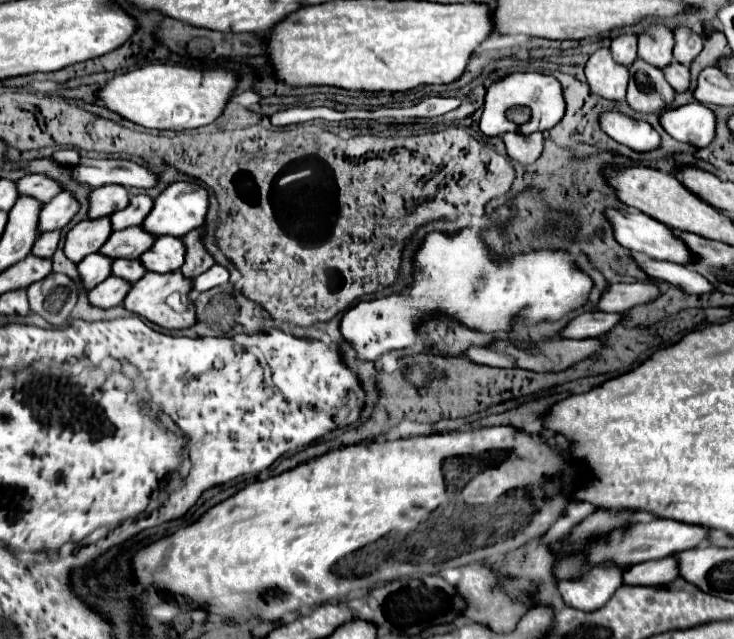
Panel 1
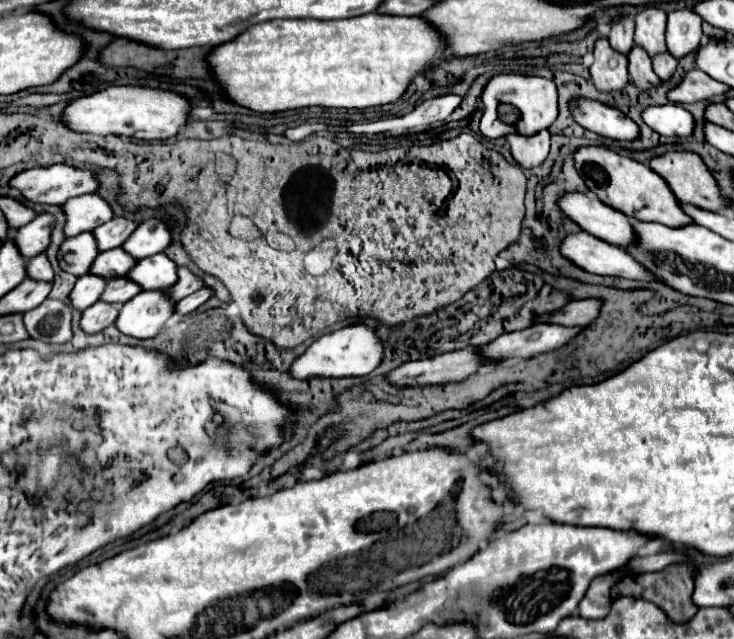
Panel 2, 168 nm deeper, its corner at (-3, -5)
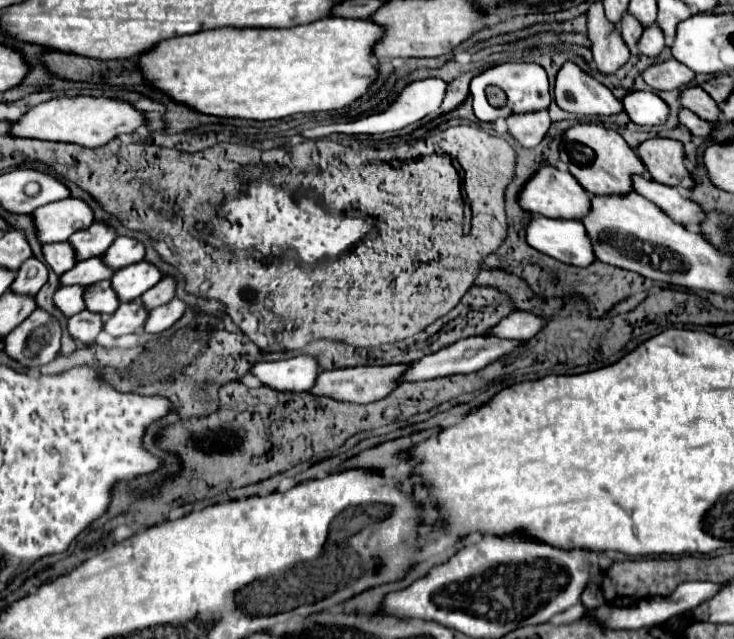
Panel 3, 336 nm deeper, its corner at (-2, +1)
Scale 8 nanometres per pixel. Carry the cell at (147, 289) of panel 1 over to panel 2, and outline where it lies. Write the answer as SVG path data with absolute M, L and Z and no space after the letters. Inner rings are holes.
M140 291L122 305L116 327L138 339L156 337L172 315L174 301L170 301L168 291Z

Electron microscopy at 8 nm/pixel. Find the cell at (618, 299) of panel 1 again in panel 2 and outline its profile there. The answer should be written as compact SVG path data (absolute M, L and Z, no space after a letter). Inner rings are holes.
M578 299L578 301L568 303L562 311L558 311L558 315L554 315L554 319L544 319L542 323L586 327L600 315L600 309L602 309L600 299Z

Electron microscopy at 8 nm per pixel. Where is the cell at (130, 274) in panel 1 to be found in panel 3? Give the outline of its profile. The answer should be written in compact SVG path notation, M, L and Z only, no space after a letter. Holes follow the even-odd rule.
M97 281L89 287L85 287L83 299L85 299L87 311L99 313L103 317L109 317L119 307L117 297L113 297L113 291L109 291L109 281Z

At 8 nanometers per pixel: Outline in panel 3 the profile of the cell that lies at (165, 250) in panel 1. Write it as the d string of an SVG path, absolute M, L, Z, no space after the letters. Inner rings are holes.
M139 261L135 265L129 265L121 271L117 271L111 277L111 289L117 293L119 301L135 301L139 299L147 289L151 289L161 279L161 273L155 265L147 261Z

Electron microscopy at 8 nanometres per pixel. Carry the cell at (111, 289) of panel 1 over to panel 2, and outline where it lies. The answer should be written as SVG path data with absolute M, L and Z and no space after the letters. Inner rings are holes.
M96 301L94 305L90 305L84 313L82 313L82 321L80 321L80 327L94 335L102 329L106 329L108 325L112 325L116 321L120 313L120 305L116 303L104 303L104 301Z

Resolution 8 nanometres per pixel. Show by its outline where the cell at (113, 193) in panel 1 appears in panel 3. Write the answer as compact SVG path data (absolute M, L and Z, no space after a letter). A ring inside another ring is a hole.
M67 197L37 209L33 213L33 221L37 229L37 241L47 245L67 241L75 231L87 229L93 223L93 211L81 199Z

